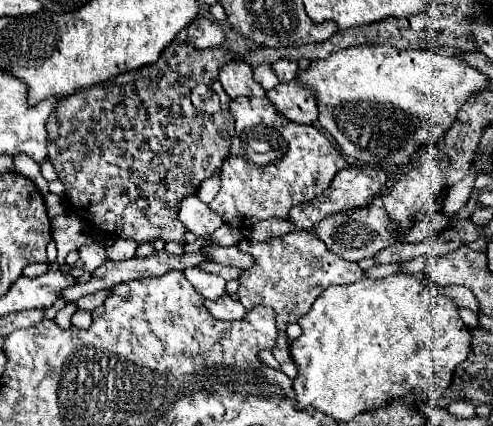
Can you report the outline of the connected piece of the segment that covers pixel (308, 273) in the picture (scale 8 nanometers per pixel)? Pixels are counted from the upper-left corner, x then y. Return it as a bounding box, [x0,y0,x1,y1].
[237,231,365,377]

